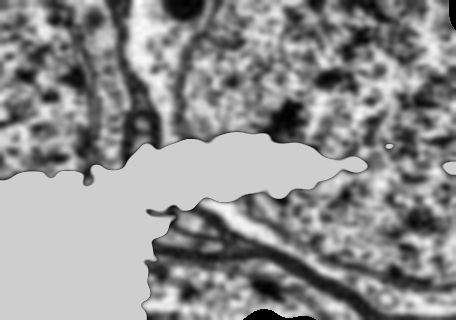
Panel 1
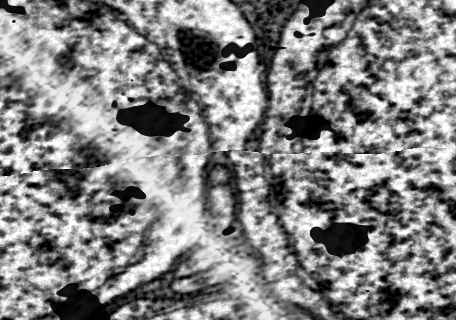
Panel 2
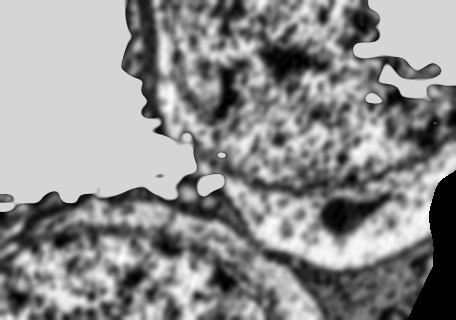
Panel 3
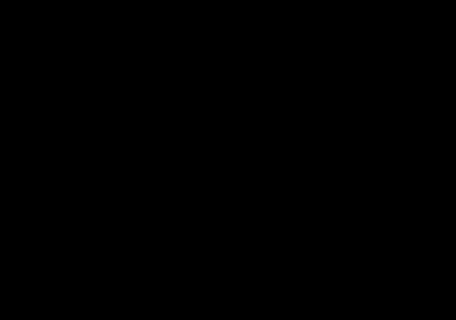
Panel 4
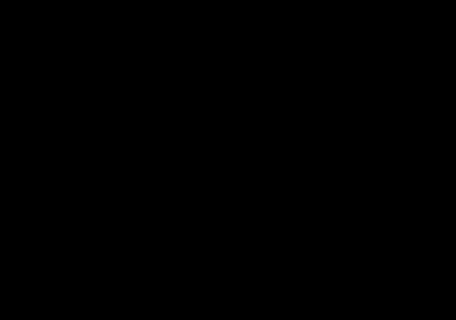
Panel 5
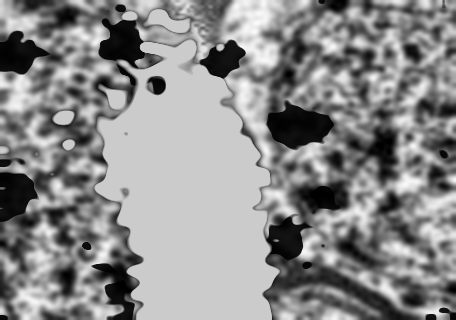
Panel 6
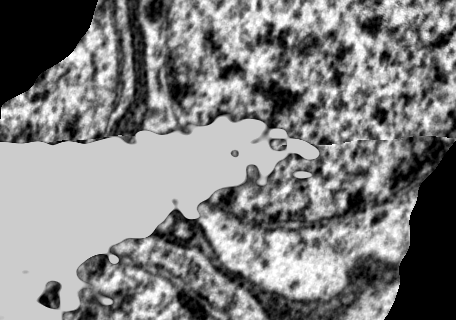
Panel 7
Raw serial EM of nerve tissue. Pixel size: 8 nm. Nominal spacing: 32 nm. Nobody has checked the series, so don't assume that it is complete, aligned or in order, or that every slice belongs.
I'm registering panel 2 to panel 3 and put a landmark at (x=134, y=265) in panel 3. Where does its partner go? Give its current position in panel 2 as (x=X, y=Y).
(x=310, y=209)

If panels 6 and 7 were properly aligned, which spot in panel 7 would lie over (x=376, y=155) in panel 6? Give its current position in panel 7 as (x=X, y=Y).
(x=270, y=103)

